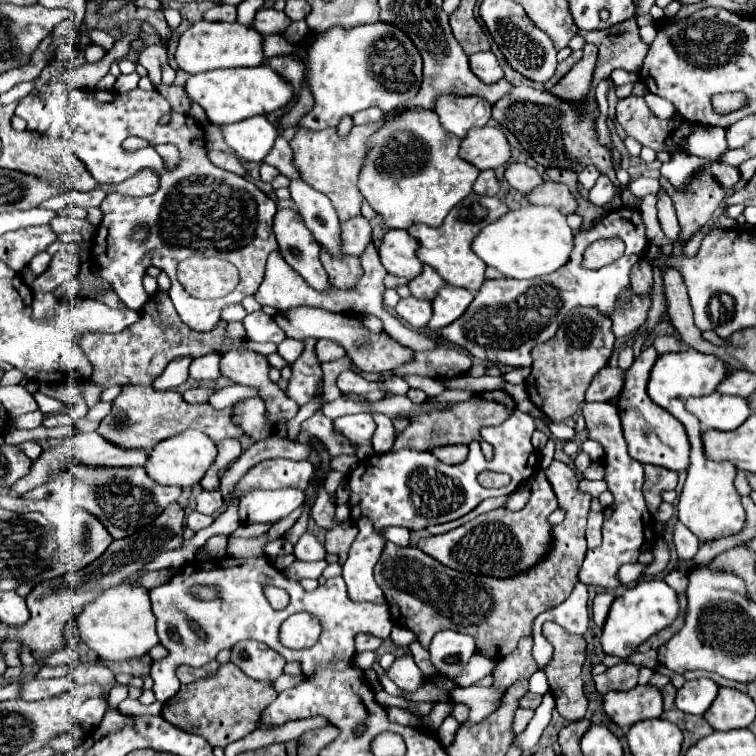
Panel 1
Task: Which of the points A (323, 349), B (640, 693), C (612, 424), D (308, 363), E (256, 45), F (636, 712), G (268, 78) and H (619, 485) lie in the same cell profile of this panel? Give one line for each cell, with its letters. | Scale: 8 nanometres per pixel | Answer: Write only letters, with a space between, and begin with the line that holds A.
A
B F
C H
D
E
G

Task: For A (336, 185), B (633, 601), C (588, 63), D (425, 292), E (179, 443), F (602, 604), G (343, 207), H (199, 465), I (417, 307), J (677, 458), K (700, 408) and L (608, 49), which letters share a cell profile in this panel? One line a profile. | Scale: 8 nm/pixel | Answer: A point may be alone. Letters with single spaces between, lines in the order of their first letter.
A G
B
C
D
E H
F
I
J
K
L

